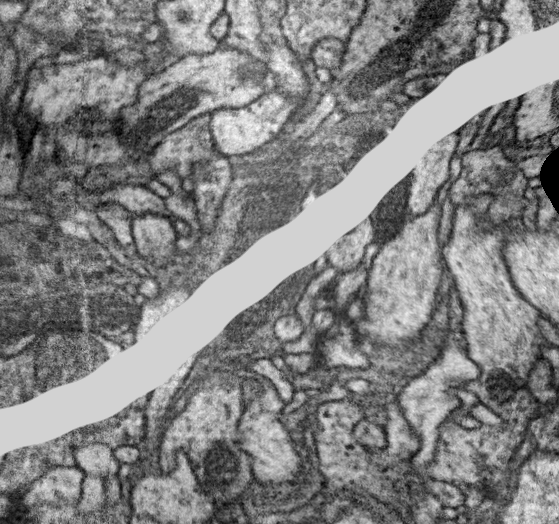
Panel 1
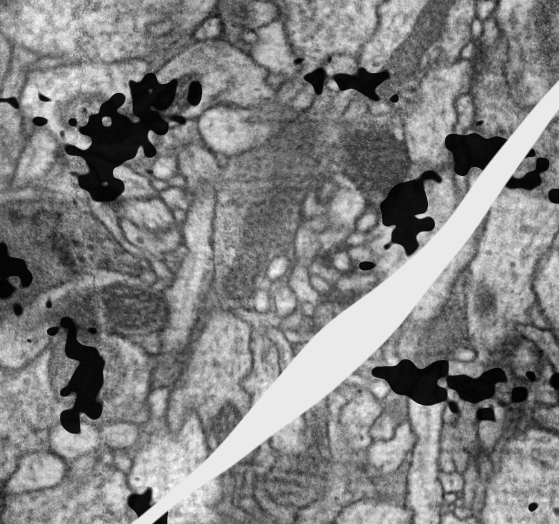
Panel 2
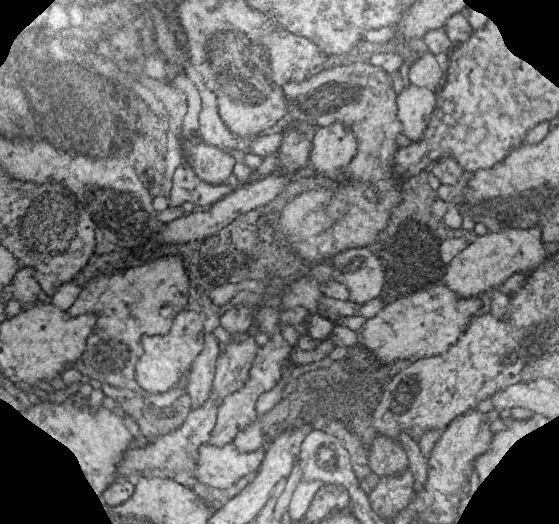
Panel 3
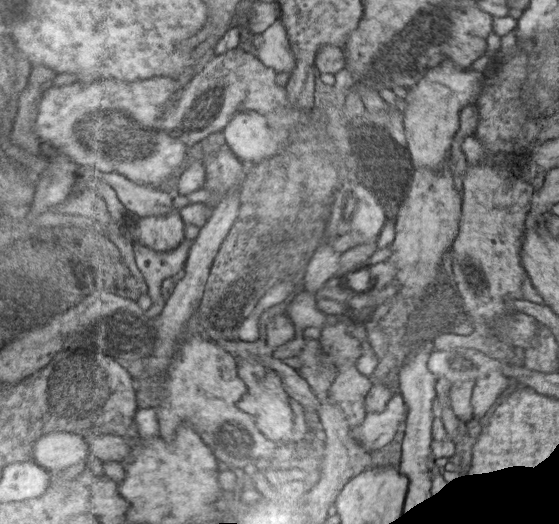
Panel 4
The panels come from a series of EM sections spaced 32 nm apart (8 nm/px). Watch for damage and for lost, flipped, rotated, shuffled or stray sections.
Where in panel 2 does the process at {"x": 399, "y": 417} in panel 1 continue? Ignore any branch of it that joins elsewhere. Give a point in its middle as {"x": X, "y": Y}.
{"x": 385, "y": 456}

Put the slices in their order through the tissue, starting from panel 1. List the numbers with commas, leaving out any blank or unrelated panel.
1, 2, 4, 3

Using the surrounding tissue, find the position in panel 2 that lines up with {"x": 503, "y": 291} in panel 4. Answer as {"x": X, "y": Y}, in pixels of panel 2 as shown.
{"x": 508, "y": 314}

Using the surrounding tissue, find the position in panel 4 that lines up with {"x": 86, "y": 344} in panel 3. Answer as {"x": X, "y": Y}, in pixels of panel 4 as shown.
{"x": 207, "y": 444}

